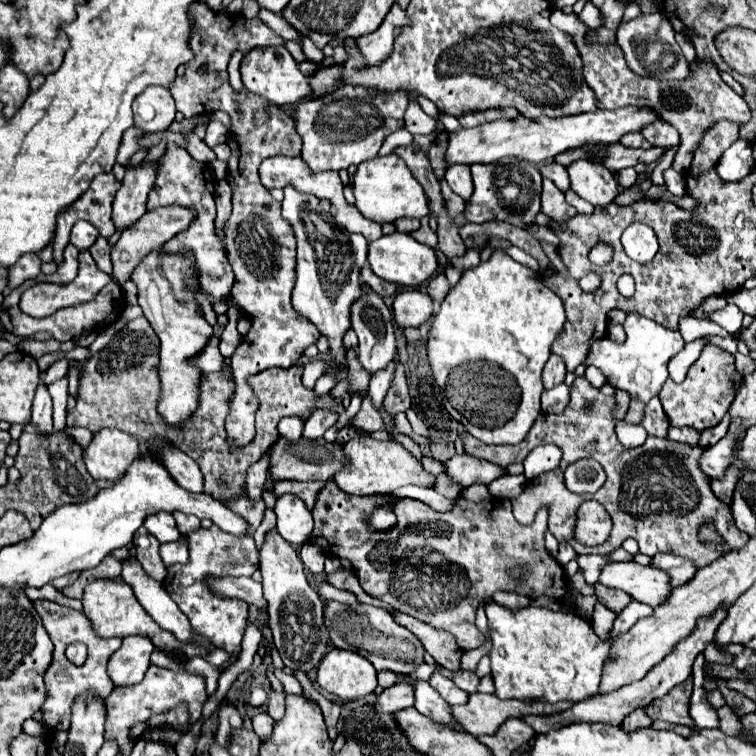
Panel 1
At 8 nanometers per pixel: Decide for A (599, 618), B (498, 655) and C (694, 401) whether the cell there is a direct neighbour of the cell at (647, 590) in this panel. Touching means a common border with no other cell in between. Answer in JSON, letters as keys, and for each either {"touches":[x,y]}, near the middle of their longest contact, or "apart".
{"A":"apart","B":{"touches":[643,602]},"C":"apart"}

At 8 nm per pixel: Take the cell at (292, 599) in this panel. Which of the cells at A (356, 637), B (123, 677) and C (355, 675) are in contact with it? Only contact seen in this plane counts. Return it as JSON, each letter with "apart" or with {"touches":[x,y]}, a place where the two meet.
{"A":{"touches":[325,625]},"B":"apart","C":{"touches":[322,658]}}

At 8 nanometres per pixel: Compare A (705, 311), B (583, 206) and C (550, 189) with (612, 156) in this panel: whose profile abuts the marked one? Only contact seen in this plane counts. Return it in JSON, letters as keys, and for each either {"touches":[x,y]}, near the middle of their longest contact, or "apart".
{"A":"apart","B":"apart","C":"apart"}

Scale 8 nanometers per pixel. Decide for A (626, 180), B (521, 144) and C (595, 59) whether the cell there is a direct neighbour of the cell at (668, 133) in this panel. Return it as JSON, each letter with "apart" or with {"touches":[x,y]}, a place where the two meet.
{"A":"apart","B":{"touches":[648,124]},"C":{"touches":[674,127]}}

